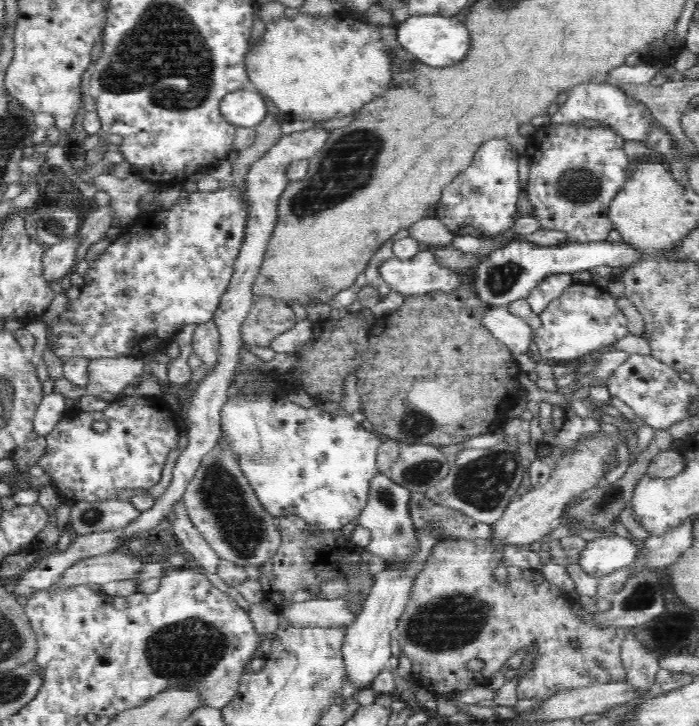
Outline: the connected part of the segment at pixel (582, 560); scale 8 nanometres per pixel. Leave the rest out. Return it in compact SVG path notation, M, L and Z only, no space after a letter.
M619 535L601 536L587 542L577 563L586 574L600 578L632 564L637 554L633 539Z

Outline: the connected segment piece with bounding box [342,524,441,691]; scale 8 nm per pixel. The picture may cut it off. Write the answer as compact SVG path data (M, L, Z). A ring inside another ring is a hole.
M426 524L424 528L416 528L418 535L418 548L416 554L412 554L410 560L404 562L400 568L386 567L374 576L374 584L363 602L361 611L356 615L352 626L347 627L342 654L345 662L347 676L352 680L357 691L360 688L369 688L374 678L388 665L392 656L390 650L390 632L397 628L397 622L404 612L408 597L412 594L418 574L420 574L428 555L435 544L440 542L441 536Z

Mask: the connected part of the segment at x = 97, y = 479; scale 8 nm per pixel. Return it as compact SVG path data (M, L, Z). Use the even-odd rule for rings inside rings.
M130 396L118 398L111 402L110 406L104 411L88 412L77 409L70 409L65 412L63 419L56 425L56 428L52 432L48 433L44 438L48 442L48 447L45 449L46 454L42 456L37 465L44 469L44 474L50 476L50 486L56 488L62 502L71 500L72 502L100 502L102 500L114 500L114 498L120 498L118 492L121 490L132 490L135 488L149 489L159 482L162 474L162 468L164 468L164 462L170 452L174 451L178 447L178 441L180 438L180 431L176 427L174 421L173 411L161 398L154 397L142 397L142 396ZM94 422L106 422L108 429L106 432L98 433L93 427Z

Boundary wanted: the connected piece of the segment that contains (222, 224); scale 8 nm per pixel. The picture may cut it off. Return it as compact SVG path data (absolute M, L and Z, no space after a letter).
M234 186L222 187L220 190L208 192L189 193L187 198L179 197L175 204L166 210L160 211L143 211L127 228L130 240L122 246L118 246L118 240L112 242L107 249L98 256L98 258L89 263L89 268L82 276L85 283L80 287L80 295L76 299L70 299L68 310L60 316L58 322L54 322L49 328L50 333L47 334L48 350L52 350L53 359L57 359L57 364L68 362L70 358L78 358L85 356L88 360L96 360L96 358L118 358L118 356L132 356L136 358L144 358L149 353L163 350L165 344L170 342L174 336L178 335L185 326L200 325L211 322L214 319L215 311L220 305L222 294L228 290L230 278L234 274L234 262L242 248L244 242L244 232L246 232L246 220L248 220L248 202L244 199L238 188Z

